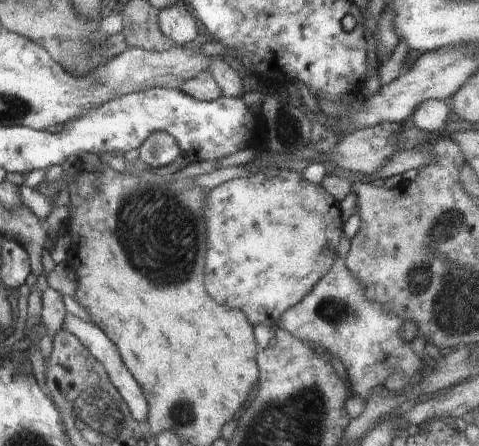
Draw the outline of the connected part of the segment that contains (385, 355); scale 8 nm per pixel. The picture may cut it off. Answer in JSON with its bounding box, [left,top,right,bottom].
[279,257,422,404]

